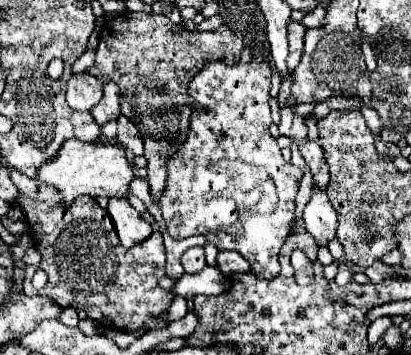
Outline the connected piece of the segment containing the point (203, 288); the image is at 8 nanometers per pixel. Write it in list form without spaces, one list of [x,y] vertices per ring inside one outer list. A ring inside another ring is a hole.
[[[204,266],[204,270],[200,270],[198,274],[184,274],[182,278],[178,278],[172,292],[182,298],[192,298],[198,294],[218,296],[228,292],[230,286],[232,280],[226,274],[222,274],[218,266]]]

